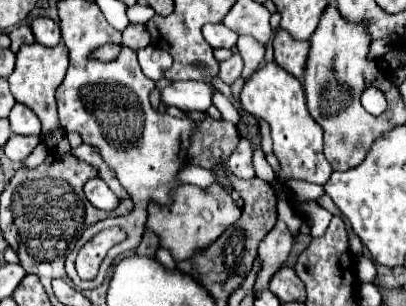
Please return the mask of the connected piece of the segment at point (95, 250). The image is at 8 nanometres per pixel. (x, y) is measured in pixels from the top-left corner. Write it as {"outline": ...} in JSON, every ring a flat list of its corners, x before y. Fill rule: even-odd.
{"outline":[[108,228,96,234,82,250,78,252,76,258,76,270,82,280,92,280,98,274,98,268,106,256,106,252,114,246,120,244,126,238,126,232,122,228]]}

